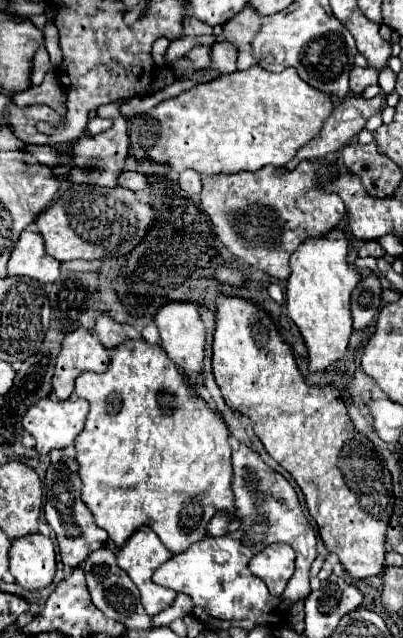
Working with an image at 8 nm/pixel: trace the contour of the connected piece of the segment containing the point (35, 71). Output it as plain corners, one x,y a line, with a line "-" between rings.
40,48
34,56
34,66
32,66
32,85
38,86
42,84
44,76
50,70
50,60
48,60
48,52
44,48

